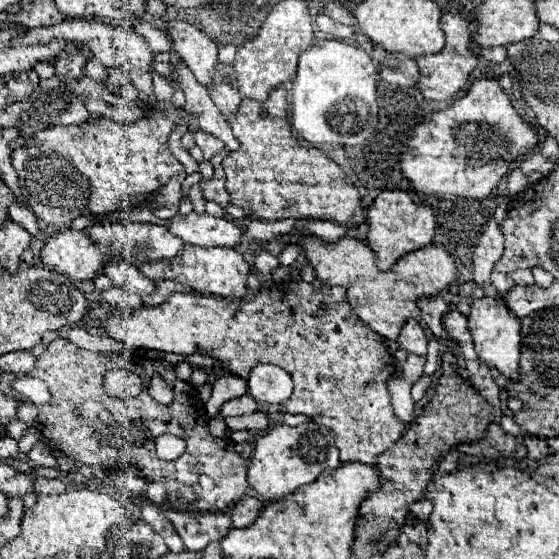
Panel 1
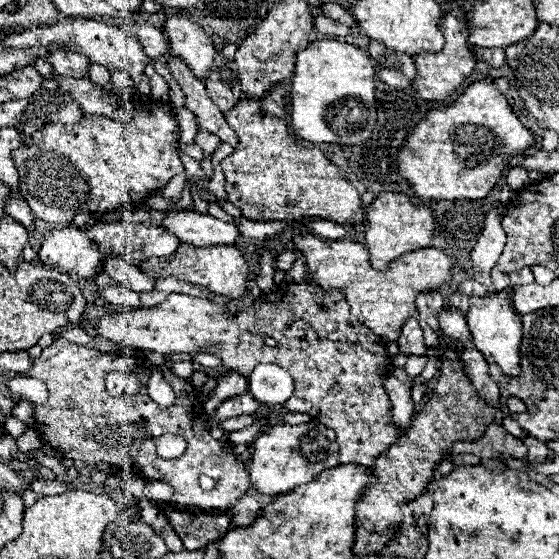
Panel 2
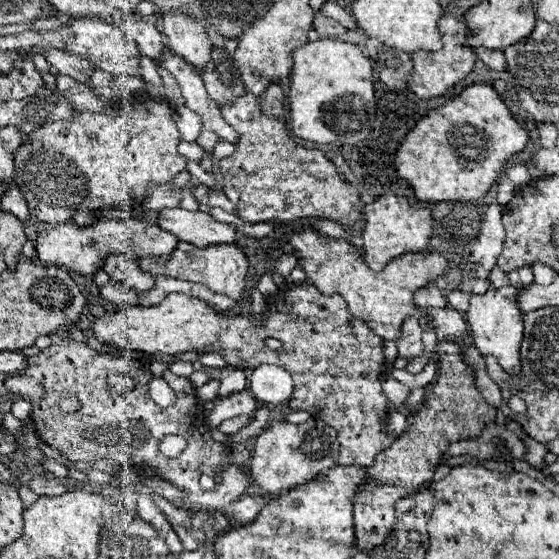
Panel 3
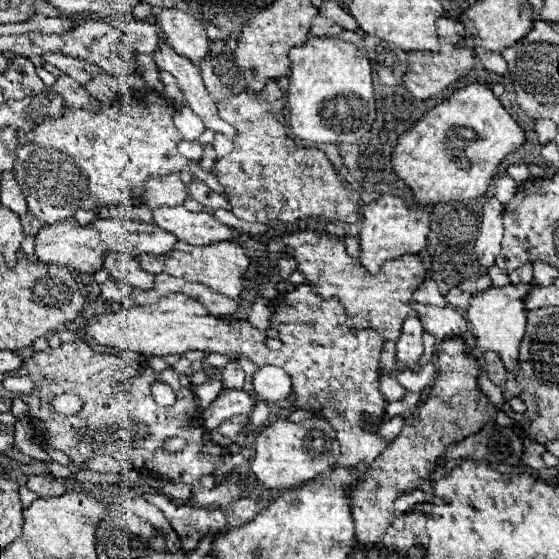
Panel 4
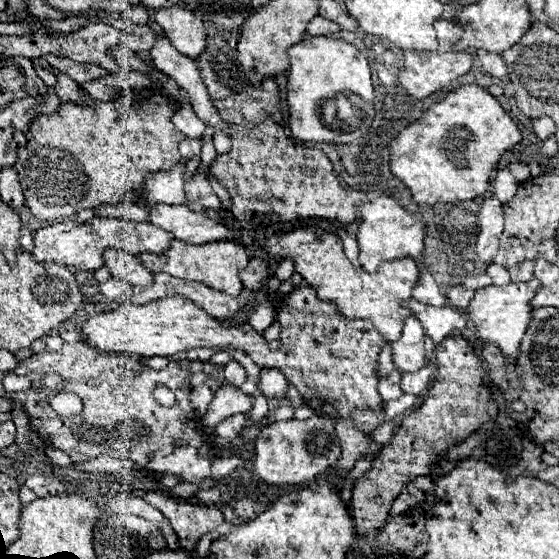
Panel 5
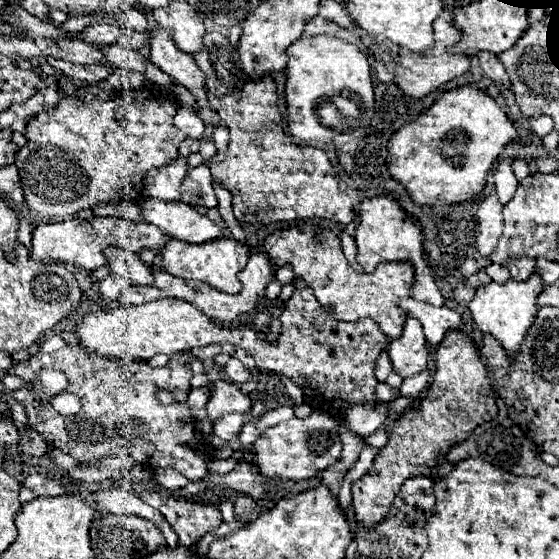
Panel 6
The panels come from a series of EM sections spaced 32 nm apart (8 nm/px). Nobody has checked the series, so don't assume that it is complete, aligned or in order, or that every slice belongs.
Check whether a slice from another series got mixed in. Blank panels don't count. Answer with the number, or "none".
none

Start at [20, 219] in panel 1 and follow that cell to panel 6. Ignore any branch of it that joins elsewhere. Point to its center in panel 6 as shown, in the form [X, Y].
[7, 179]

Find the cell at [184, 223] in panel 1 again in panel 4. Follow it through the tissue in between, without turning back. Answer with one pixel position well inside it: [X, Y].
[194, 228]

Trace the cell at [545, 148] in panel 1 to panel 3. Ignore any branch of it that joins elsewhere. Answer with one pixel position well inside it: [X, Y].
[548, 134]

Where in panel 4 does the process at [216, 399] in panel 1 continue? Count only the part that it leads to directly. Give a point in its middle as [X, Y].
[234, 376]

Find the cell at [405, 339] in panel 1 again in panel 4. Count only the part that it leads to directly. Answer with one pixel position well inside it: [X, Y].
[409, 349]

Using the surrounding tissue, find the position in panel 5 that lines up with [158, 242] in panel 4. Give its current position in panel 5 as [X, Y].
[158, 242]

